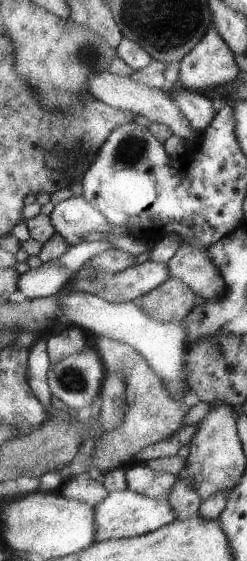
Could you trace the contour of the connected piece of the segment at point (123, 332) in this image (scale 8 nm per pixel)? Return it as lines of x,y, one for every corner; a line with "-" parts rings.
66,286
60,290
59,294
61,294
63,316
69,318
74,325
86,329
90,337
106,336
133,346
135,350
147,357
151,368
166,382
175,398
184,397
191,389
187,384
187,377
184,376
185,360
189,352
184,322
157,322
133,301
112,303
95,293
68,291

